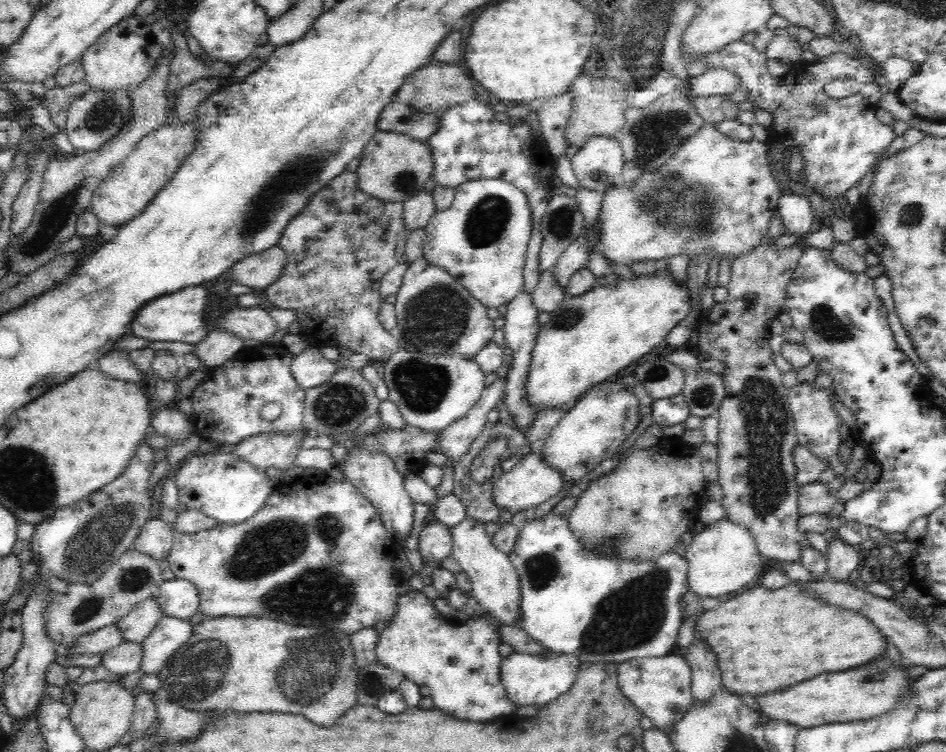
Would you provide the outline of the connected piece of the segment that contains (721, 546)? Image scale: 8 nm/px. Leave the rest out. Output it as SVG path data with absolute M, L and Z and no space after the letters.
M730 519L707 525L694 535L684 557L688 561L688 590L699 596L700 600L732 594L752 583L752 580L758 581L765 570L752 533Z

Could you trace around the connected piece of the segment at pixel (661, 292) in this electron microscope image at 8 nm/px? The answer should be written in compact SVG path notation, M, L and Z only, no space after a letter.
M659 272L657 275L652 276L636 276L634 282L626 282L626 280L618 280L618 284L614 285L600 285L598 288L589 289L588 292L581 294L580 296L567 296L561 302L560 307L556 307L550 313L550 320L540 328L538 334L536 334L536 340L534 343L534 348L531 352L531 364L528 366L528 376L526 383L526 396L527 402L531 406L536 406L535 420L540 419L540 416L548 410L556 409L568 409L570 406L575 404L581 399L584 393L587 393L591 387L595 387L596 384L603 383L604 380L608 380L615 376L616 374L629 373L635 365L635 361L648 354L652 348L658 346L661 342L665 340L668 334L681 320L684 320L688 316L688 310L690 310L690 297L688 297L688 289L680 288L678 282L674 284L674 276L672 273L667 275L662 275Z

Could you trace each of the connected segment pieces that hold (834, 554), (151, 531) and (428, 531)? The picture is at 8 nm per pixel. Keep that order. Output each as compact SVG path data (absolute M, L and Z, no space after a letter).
M835 539L828 546L828 578L836 582L850 582L855 578L855 573L861 566L864 553L857 547L845 544Z
M152 518L141 529L133 549L151 556L156 562L167 560L168 555L172 552L175 534L173 528L162 519Z
M428 522L420 531L418 552L422 562L441 562L452 553L450 527L438 522Z

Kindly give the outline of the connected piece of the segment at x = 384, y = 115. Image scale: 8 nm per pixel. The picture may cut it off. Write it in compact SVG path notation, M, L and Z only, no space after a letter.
M394 101L380 112L376 130L397 132L425 142L438 128L440 116L440 113L422 113L408 104Z

